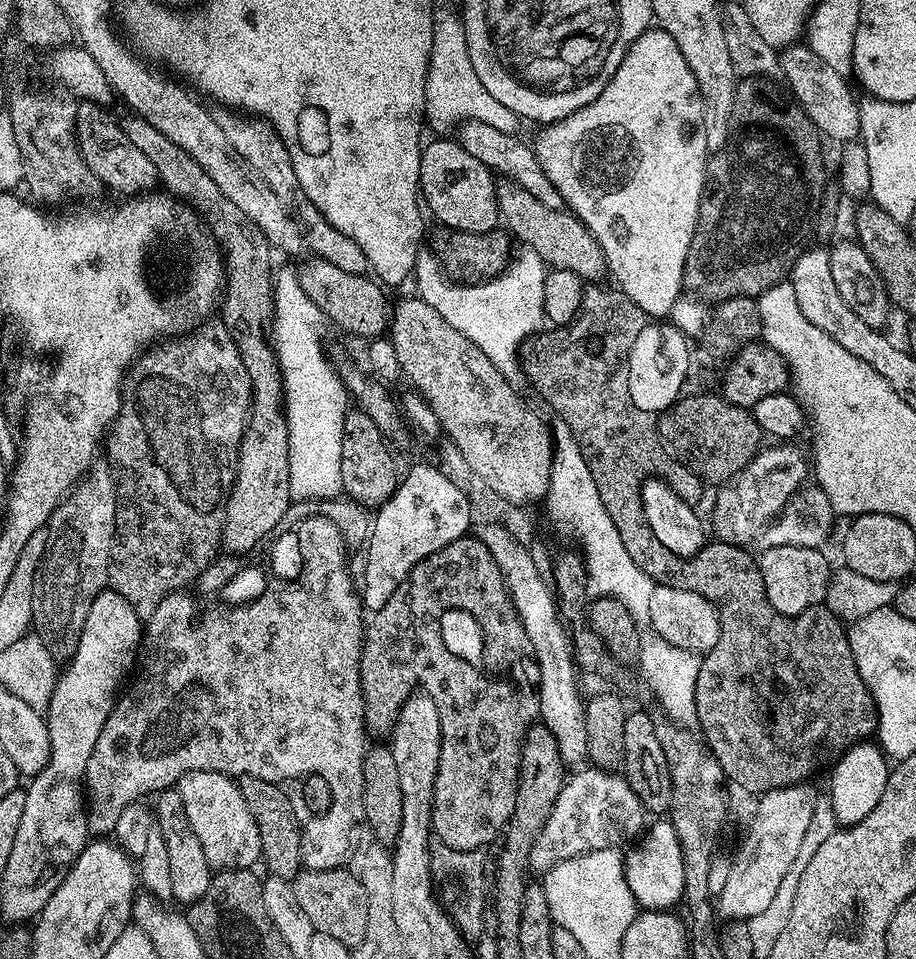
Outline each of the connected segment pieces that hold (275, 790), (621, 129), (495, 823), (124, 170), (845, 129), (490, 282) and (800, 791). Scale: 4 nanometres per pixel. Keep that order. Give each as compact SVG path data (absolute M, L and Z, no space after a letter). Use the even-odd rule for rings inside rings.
M241 776L238 783L242 802L246 802L246 810L254 814L254 822L260 835L260 860L269 868L271 875L277 880L291 881L301 871L299 856L301 821L296 821L296 812L288 801L280 784L271 784L257 776Z
M659 26L649 27L626 50L618 70L610 78L610 82L582 110L574 110L566 118L562 118L556 124L549 124L539 129L540 137L534 140L536 157L542 162L542 170L546 170L546 178L554 182L558 194L562 194L567 211L577 216L590 230L590 234L599 242L604 252L604 262L609 269L616 268L616 278L620 291L625 292L640 308L641 313L648 318L664 318L671 313L674 302L681 299L684 286L684 267L686 266L686 254L690 250L692 235L698 222L698 206L704 189L706 175L706 161L710 156L710 149L706 142L706 126L702 114L702 94L698 90L698 82L694 82L694 74L690 74L690 66L686 66L686 58L682 58L682 50L678 50L678 42L670 38L663 28Z
M469 534L450 542L442 550L430 554L422 562L415 564L406 574L406 578L390 594L390 602L382 606L382 610L371 613L364 630L363 643L368 645L368 652L360 650L360 684L368 684L368 664L372 664L372 672L380 672L380 664L376 660L408 660L408 664L396 664L400 672L412 672L412 676L420 676L419 687L427 692L430 698L436 696L434 706L440 704L438 709L438 722L440 723L440 757L438 768L434 778L434 790L432 791L432 823L431 831L440 839L439 843L452 851L474 852L483 849L483 844L488 844L492 839L499 837L508 824L508 820L514 814L514 798L518 790L518 774L520 773L520 747L524 744L524 735L533 724L537 723L540 715L540 694L538 691L536 676L536 661L532 658L530 638L526 638L526 630L516 613L516 607L512 605L512 597L508 594L508 587L504 584L504 575L500 573L498 562L486 550L482 541L475 535ZM416 660L436 660L428 672L424 672L424 664L416 664Z
M87 102L76 106L76 145L80 148L86 166L99 178L101 185L113 188L120 194L140 194L151 189L157 183L158 177L150 158L126 138L123 127L108 117L109 109L99 104Z
M797 42L785 47L779 53L780 71L786 78L794 95L795 103L814 122L814 126L825 137L839 142L852 142L861 135L860 104L852 93L850 85L844 81L844 72L823 60L803 43Z
M424 250L416 259L414 281L415 291L421 300L434 306L434 310L438 310L438 314L442 314L442 318L446 318L446 322L458 330L458 334L478 346L478 350L490 358L490 362L509 382L516 382L522 376L522 365L518 359L520 349L546 324L543 306L546 265L543 258L531 250L520 250L516 261L510 264L483 282L451 284L441 257L431 256L428 250Z
M803 782L771 788L759 797L752 825L744 836L744 845L736 852L736 861L726 871L726 882L718 890L714 907L728 922L747 922L769 906L778 892L782 878L793 865L802 838L810 825L810 816L818 797L811 783Z

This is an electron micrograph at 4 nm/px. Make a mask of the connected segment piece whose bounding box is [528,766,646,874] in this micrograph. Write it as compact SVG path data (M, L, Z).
M591 766L581 767L573 772L576 773L573 776L571 773L565 779L562 790L550 810L550 818L546 818L546 824L542 826L538 838L534 838L534 846L528 855L528 867L533 873L550 872L555 864L561 864L564 860L581 856L587 852L597 852L607 848L619 849L620 844L627 845L629 842L635 841L646 827L646 813L642 802L638 798L638 794L634 794L634 790L630 790L623 775L604 772L600 768Z

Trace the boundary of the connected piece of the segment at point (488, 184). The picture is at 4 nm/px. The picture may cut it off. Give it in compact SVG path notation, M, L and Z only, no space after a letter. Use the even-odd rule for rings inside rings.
M436 138L421 149L419 182L421 199L435 218L451 231L486 233L499 225L496 178L478 158L466 152L459 141Z

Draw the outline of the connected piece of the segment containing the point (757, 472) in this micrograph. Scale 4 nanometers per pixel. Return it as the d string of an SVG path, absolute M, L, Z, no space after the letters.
M776 442L773 443L773 448L768 448L768 446L761 447L760 451L756 454L756 459L754 463L745 471L743 474L736 477L734 480L729 480L727 484L723 485L719 489L720 492L716 496L716 505L712 508L712 524L710 520L710 528L712 531L712 528L714 531L716 531L716 536L718 539L720 539L719 543L724 546L748 546L748 543L751 542L751 540L754 540L754 542L759 541L761 539L761 536L763 535L765 529L769 526L769 524L776 519L778 515L780 515L781 512L783 512L785 506L789 503L789 501L792 499L793 496L795 496L798 492L800 492L802 485L809 479L810 476L810 460L808 457L808 460L806 457L803 456L802 453L799 452L798 449L795 447L797 446L795 443L792 442Z

